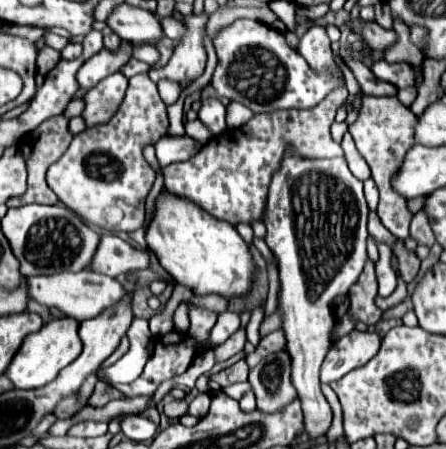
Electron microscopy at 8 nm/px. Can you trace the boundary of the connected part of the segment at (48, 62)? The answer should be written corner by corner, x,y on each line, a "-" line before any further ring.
49,46
41,48
37,54
37,72
45,76
49,70
53,70
53,66
57,66
59,60
61,60
61,52
57,52

